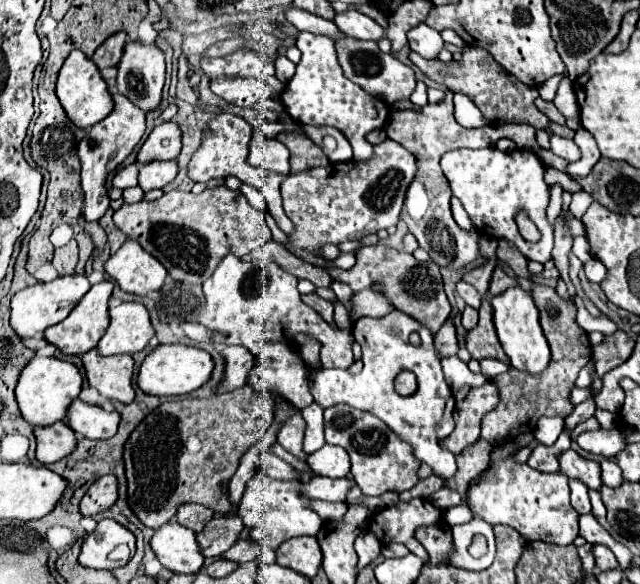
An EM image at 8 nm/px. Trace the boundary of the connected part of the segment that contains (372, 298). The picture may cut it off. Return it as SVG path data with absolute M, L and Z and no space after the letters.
M373 288L373 290L363 290L355 294L351 318L357 320L361 316L383 316L383 314L389 314L391 310L393 306L387 302L387 298Z

